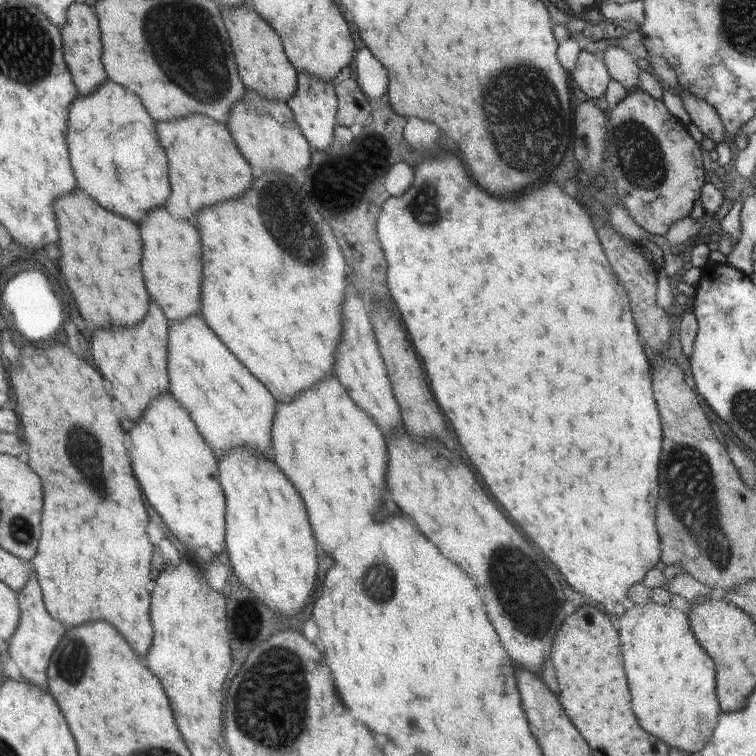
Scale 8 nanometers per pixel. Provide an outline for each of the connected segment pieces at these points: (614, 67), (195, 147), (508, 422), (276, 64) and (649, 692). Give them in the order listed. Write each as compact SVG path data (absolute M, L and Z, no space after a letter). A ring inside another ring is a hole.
M609 47L603 52L604 62L610 76L618 81L627 91L642 89L638 75L641 69L636 65L636 59L624 49Z
M194 113L186 118L158 122L158 136L162 136L162 144L170 152L170 184L174 184L174 196L166 200L166 208L180 220L194 216L208 204L232 200L250 188L254 180L251 164L234 144L236 141L232 140L228 128L214 122L212 117Z
M444 154L418 164L414 168L412 186L400 198L390 196L386 199L378 220L378 238L388 262L390 294L398 312L402 312L402 318L406 320L406 328L410 328L410 336L414 336L418 356L426 360L426 372L430 372L434 396L438 396L438 404L442 404L442 412L446 412L446 418L454 426L468 458L486 484L490 484L490 492L494 492L496 500L506 512L510 512L510 518L522 528L522 532L546 552L546 558L552 564L558 564L558 570L576 592L602 604L607 598L616 603L627 602L628 589L643 582L661 553L661 542L654 526L654 506L658 496L658 462L664 434L652 396L650 366L640 348L626 288L612 272L586 210L582 210L582 206L554 182L526 190L520 196L490 196L468 178L462 162L454 154Z
M249 2L237 7L222 7L226 28L230 28L230 40L234 40L234 52L241 79L246 90L260 93L263 97L285 101L296 94L300 78L294 65L288 60L282 41L276 31L250 5Z
M652 602L645 606L631 605L619 616L622 644L626 644L626 676L632 694L632 710L638 722L647 733L670 746L692 754L702 751L712 738L721 705L718 704L714 686L714 662L705 649L698 646L693 632L688 628L688 614L681 613L670 605L657 605Z

